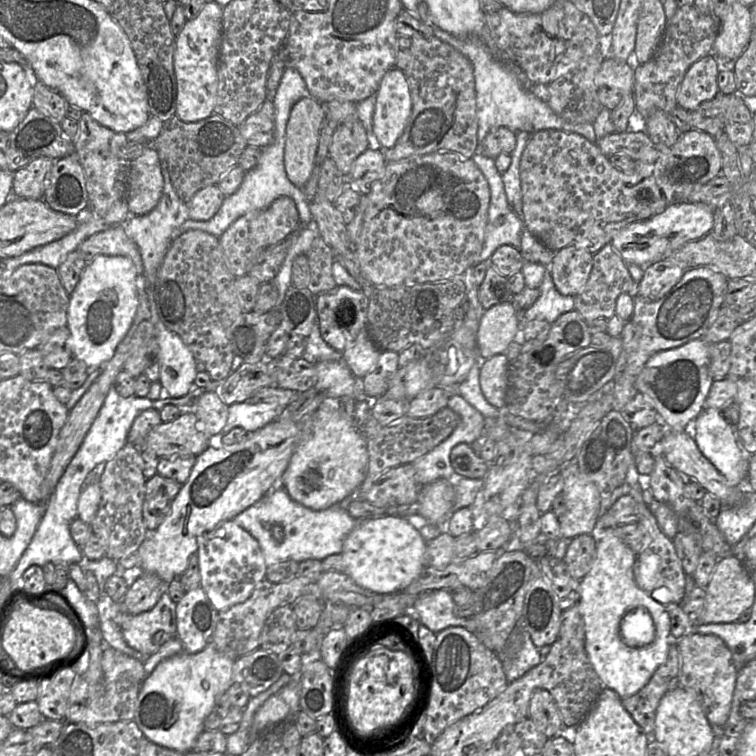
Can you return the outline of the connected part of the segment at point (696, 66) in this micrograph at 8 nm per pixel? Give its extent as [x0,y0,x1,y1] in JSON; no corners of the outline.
[677,55,720,112]

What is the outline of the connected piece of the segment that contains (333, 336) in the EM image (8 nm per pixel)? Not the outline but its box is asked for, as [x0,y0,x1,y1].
[315,286,369,352]

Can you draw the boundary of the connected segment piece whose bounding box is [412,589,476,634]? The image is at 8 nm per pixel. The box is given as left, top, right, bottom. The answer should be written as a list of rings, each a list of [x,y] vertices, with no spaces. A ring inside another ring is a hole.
[[[438,589],[420,594],[412,606],[412,612],[421,624],[435,634],[451,626],[461,626],[476,632],[474,618],[459,617],[455,613],[455,607],[449,590]]]

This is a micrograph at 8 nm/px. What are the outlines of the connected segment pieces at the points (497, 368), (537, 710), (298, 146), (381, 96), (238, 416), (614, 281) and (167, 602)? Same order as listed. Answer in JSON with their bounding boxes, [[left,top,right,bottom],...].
[[480,353,508,411],[529,689,566,738],[284,96,325,188],[373,67,411,149],[221,401,286,435],[575,243,636,322],[115,591,177,662]]

